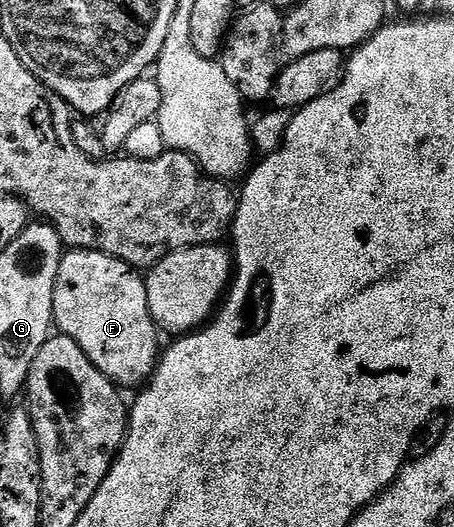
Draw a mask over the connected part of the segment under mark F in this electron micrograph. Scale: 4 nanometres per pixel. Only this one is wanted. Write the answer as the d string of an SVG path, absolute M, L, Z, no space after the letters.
M78 248L62 255L53 287L53 324L64 339L77 344L91 363L122 389L140 389L159 359L159 329L147 306L142 273L102 252Z

